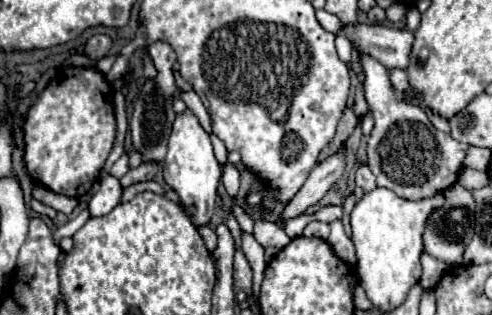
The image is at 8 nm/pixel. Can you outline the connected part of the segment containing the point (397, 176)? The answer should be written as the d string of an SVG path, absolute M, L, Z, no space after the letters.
M361 54L361 64L365 70L365 98L375 118L375 128L367 146L367 166L377 176L377 186L391 190L405 200L431 198L453 186L459 178L469 146L453 140L449 134L439 132L423 108L397 96L383 64L367 54Z

